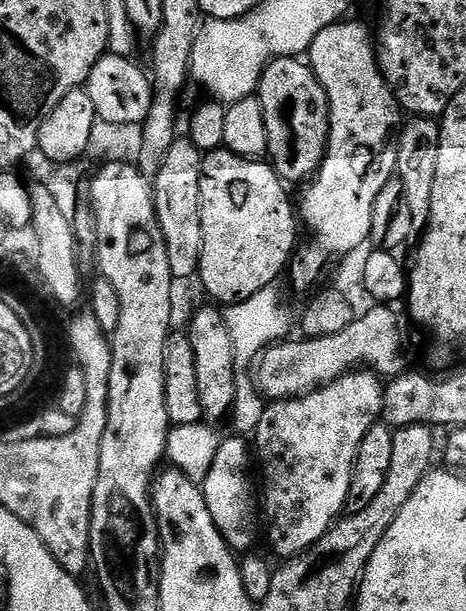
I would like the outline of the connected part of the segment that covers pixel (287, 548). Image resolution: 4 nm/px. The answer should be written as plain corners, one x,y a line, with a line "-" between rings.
358,368
302,398
270,401
260,411
255,431
255,462
261,465
261,478
265,483
259,486
259,506
265,509
263,530
269,533
269,546
278,554
278,559
296,558
311,549
342,517
363,436
367,436
369,429
380,419
382,404
382,379
364,368

